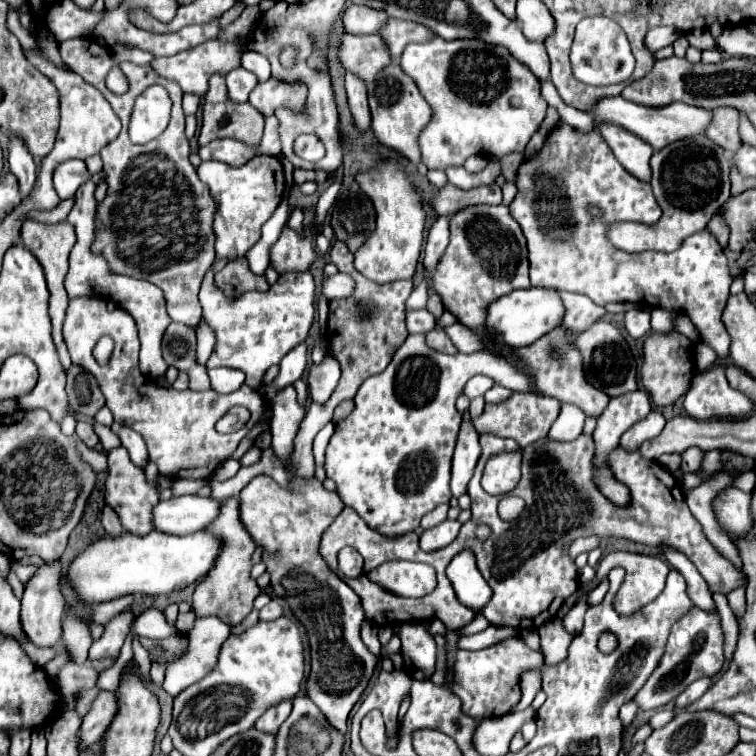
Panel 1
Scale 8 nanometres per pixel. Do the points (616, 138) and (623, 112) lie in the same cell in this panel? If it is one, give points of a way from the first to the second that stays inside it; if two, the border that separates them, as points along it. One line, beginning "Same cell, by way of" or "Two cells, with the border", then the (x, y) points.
Two cells, with the border (599, 129), (605, 124), (617, 125), (619, 128), (633, 133), (642, 141), (648, 143), (648, 145), (651, 145), (653, 152)

